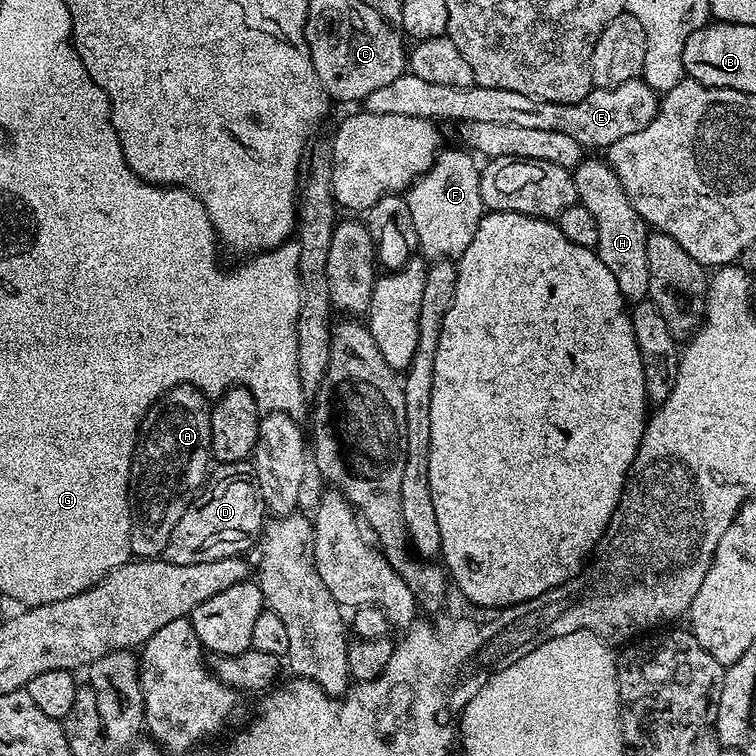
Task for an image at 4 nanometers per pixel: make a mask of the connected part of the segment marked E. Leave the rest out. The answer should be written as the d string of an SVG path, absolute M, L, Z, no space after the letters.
M407 70L394 82L379 87L362 101L363 111L374 114L406 114L406 118L426 118L433 122L454 120L457 125L496 122L526 126L527 129L558 130L559 133L570 134L584 150L607 150L611 144L618 142L618 138L626 138L626 134L635 134L642 130L642 126L650 126L656 117L657 107L658 93L642 78L623 82L613 88L593 87L582 102L559 104L526 98L526 94L518 94L515 90L498 90L477 83L470 88L438 86L434 82L425 82Z

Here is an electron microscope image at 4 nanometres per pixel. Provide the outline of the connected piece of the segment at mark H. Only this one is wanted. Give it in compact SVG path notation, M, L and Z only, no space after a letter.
M584 158L572 172L572 181L576 187L578 202L590 210L594 222L598 222L598 246L594 249L597 258L606 262L606 270L614 274L618 290L629 305L648 299L650 269L646 267L646 242L650 231L644 219L630 206L618 174L608 165L607 159L589 160Z

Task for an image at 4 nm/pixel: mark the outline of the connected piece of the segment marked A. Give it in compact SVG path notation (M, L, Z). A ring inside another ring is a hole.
M176 384L146 410L140 420L128 487L132 501L130 550L136 558L163 557L170 530L188 509L210 475L212 410L209 397L192 384Z

